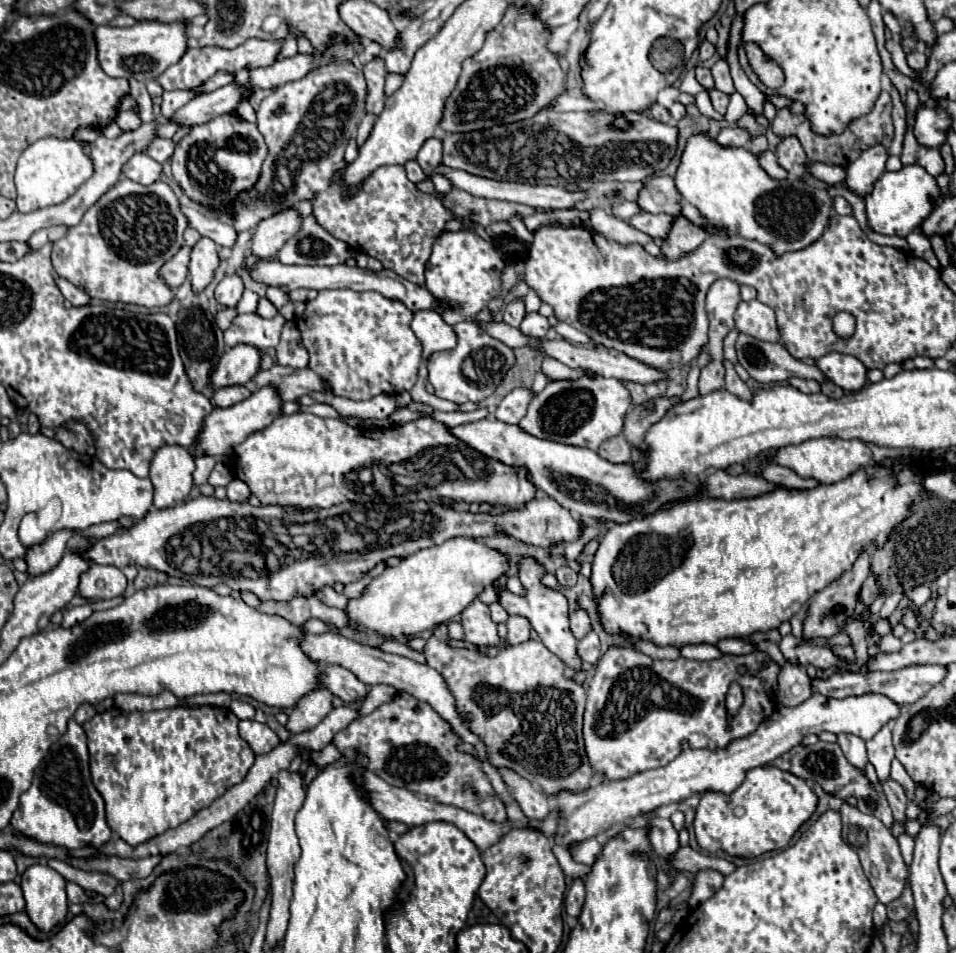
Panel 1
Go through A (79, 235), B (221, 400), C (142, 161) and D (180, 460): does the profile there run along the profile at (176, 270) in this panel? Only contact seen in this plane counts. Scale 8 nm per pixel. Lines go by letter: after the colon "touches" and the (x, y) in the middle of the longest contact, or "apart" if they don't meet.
A: touches (160, 267)
B: apart
C: apart
D: apart

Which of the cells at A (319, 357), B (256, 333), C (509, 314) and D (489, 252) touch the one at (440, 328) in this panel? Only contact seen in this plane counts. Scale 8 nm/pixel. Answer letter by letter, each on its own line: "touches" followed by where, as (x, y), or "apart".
A: touches (417, 338)
B: apart
C: apart
D: touches (446, 322)

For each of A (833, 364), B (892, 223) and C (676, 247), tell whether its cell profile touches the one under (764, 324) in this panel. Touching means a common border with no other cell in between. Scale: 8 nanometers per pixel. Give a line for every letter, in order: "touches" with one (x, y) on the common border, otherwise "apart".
A: apart
B: apart
C: apart

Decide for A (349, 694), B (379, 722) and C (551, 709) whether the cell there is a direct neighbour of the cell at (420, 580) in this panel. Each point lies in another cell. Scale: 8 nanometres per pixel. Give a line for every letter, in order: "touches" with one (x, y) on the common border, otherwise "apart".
A: apart
B: apart
C: touches (438, 624)

